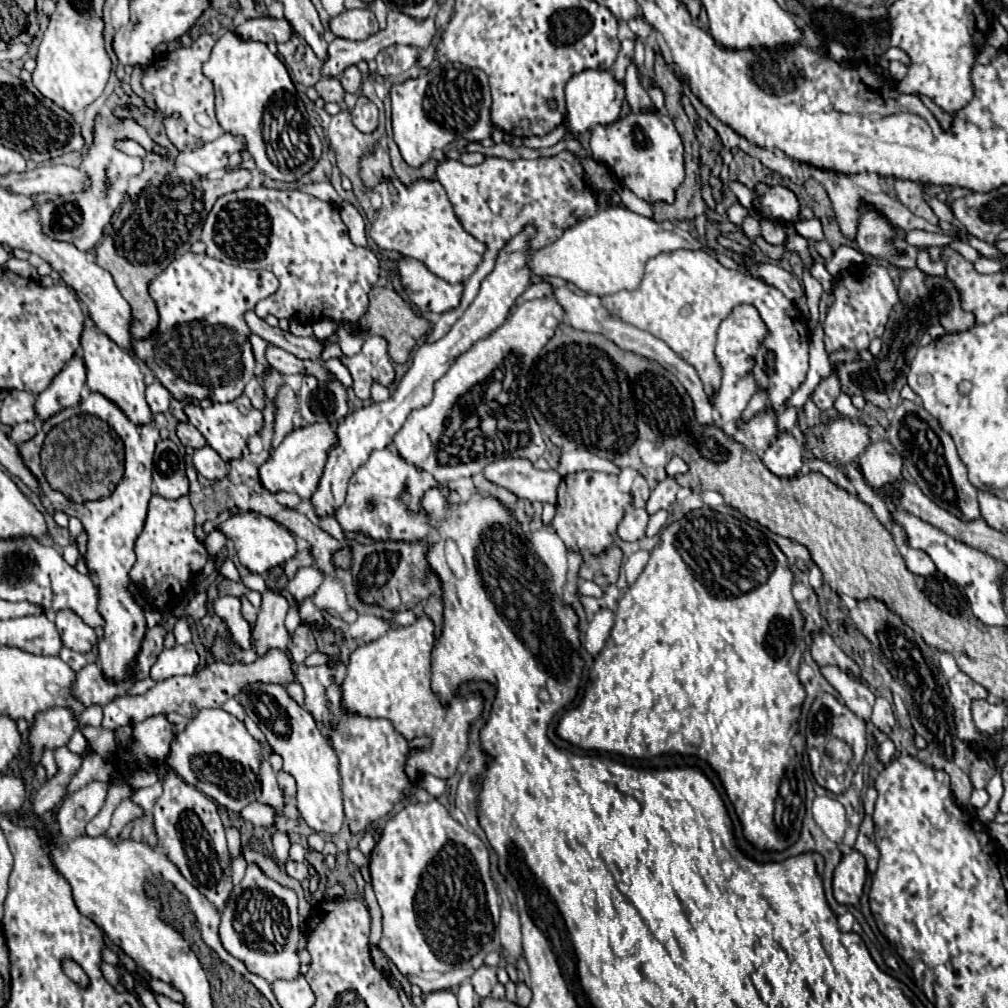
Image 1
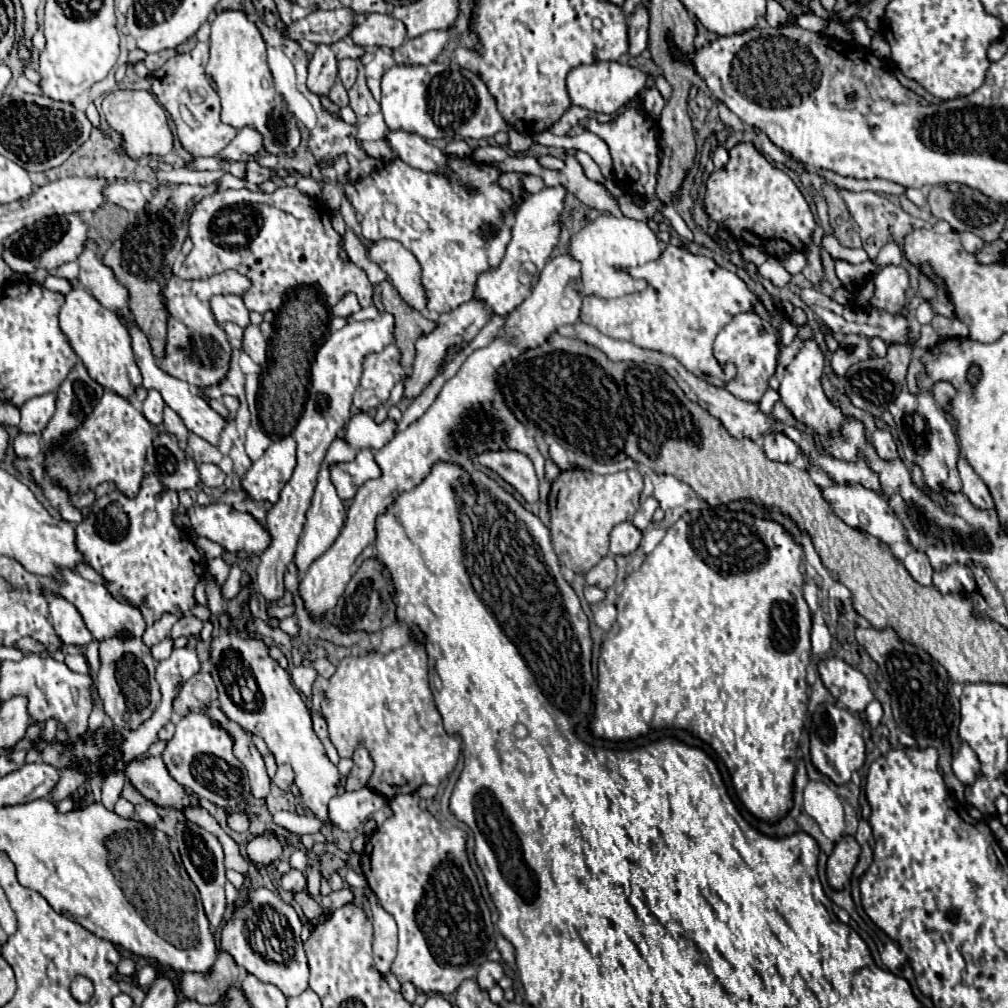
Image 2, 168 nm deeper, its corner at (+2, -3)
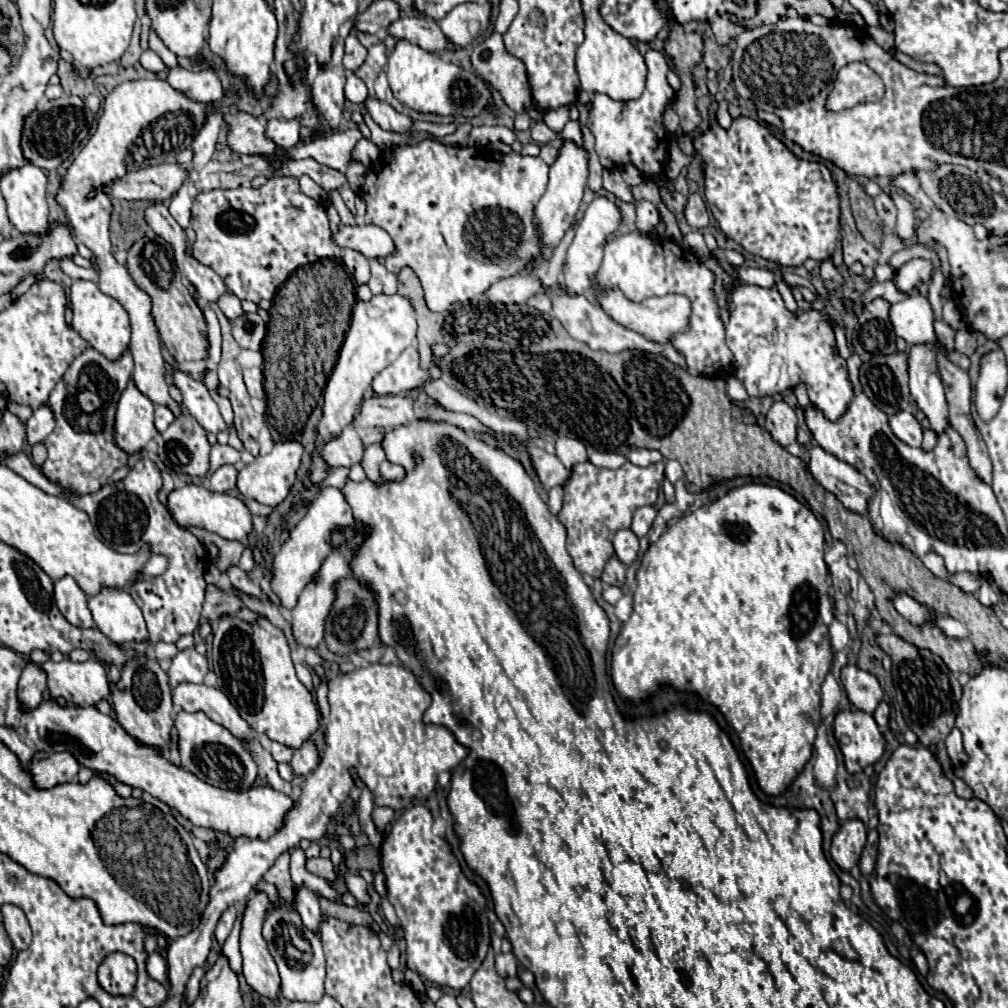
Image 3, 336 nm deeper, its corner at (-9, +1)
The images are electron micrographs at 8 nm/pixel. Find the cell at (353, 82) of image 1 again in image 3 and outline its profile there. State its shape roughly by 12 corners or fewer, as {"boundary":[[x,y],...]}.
{"boundary":[[346,36],[344,68],[356,72],[368,52],[356,36]]}

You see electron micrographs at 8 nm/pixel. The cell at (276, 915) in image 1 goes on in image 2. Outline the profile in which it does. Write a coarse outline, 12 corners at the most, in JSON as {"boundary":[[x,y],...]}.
{"boundary":[[255,888],[221,948],[287,998],[307,990],[301,920]]}

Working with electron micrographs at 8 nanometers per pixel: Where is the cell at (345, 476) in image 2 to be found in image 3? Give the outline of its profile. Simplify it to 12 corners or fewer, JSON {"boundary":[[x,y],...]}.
{"boundary":[[352,426],[322,446],[332,468],[362,462],[366,444]]}

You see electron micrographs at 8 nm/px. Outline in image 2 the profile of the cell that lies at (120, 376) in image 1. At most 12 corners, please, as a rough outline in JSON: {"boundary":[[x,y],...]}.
{"boundary":[[85,288],[59,326],[93,380],[133,396],[131,336]]}

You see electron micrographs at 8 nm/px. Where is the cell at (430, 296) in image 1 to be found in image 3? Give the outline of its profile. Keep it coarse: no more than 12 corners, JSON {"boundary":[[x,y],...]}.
{"boundary":[[342,226],[334,240],[366,258],[394,254],[378,226]]}

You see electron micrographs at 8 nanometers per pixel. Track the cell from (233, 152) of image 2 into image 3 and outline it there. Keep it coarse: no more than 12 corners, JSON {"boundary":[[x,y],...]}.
{"boundary":[[268,120],[266,136],[282,148],[300,140],[300,120]]}

